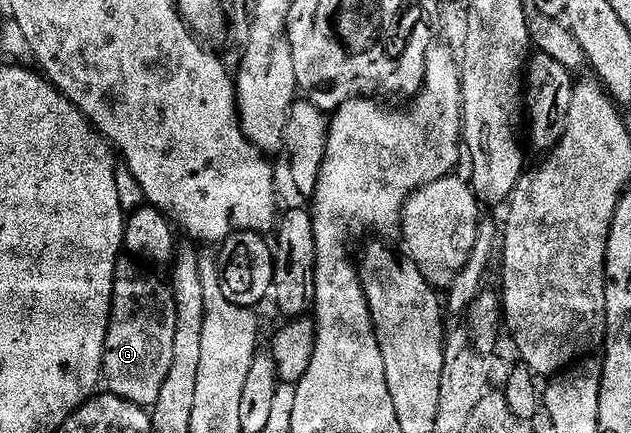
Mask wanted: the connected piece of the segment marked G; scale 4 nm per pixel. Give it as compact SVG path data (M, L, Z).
M120 258L115 267L113 278L113 298L111 299L111 321L107 327L107 337L103 347L103 380L106 391L112 396L119 396L150 409L165 386L165 377L169 366L173 366L173 338L177 334L177 306L166 279L158 280L154 271L148 270L134 258Z

